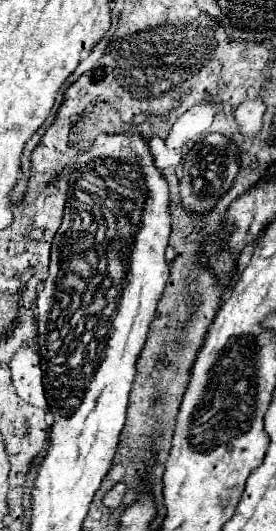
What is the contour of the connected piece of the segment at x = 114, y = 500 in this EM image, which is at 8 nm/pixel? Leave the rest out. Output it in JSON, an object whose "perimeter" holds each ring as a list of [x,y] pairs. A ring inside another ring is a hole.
{"perimeter":[[[116,484],[116,488],[112,488],[112,492],[108,492],[108,496],[104,498],[104,504],[108,508],[118,508],[122,504],[124,492],[126,492],[126,486],[124,484]]]}

